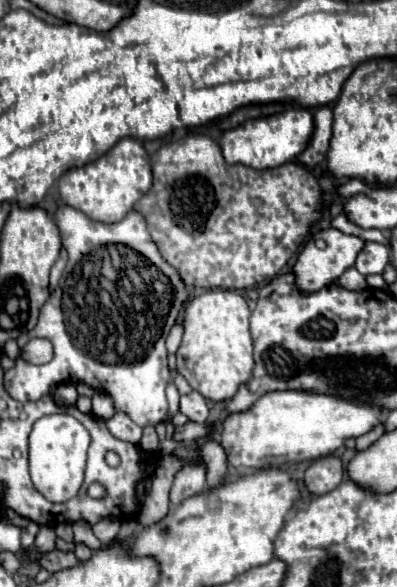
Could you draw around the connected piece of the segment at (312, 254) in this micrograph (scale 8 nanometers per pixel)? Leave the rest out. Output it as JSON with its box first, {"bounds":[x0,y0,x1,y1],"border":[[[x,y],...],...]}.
{"bounds":[294,228,366,292],"border":[[[334,228],[326,230],[324,234],[330,234],[330,236],[328,236],[328,246],[326,246],[324,250],[320,250],[320,248],[314,246],[314,240],[310,240],[310,242],[302,248],[302,252],[300,252],[300,256],[298,256],[298,262],[296,262],[296,266],[294,266],[296,284],[298,284],[298,288],[302,288],[304,292],[316,292],[316,290],[320,290],[322,286],[328,286],[328,284],[336,282],[344,270],[348,270],[350,266],[354,266],[358,252],[360,252],[360,250],[364,248],[364,244],[366,244],[362,238],[342,234],[342,232],[334,230]]]}

